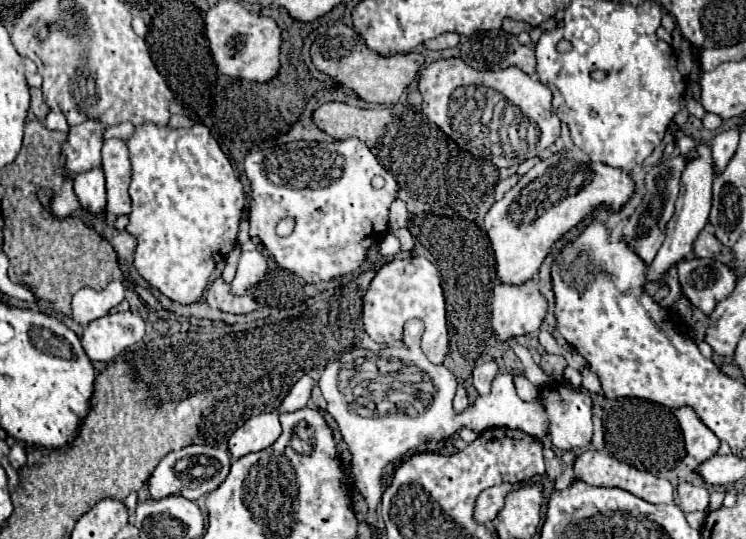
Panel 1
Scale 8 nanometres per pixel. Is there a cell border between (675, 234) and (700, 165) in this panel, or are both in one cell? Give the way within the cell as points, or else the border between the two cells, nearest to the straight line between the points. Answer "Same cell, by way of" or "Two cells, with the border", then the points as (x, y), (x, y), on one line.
Same cell, by way of (677, 233)

